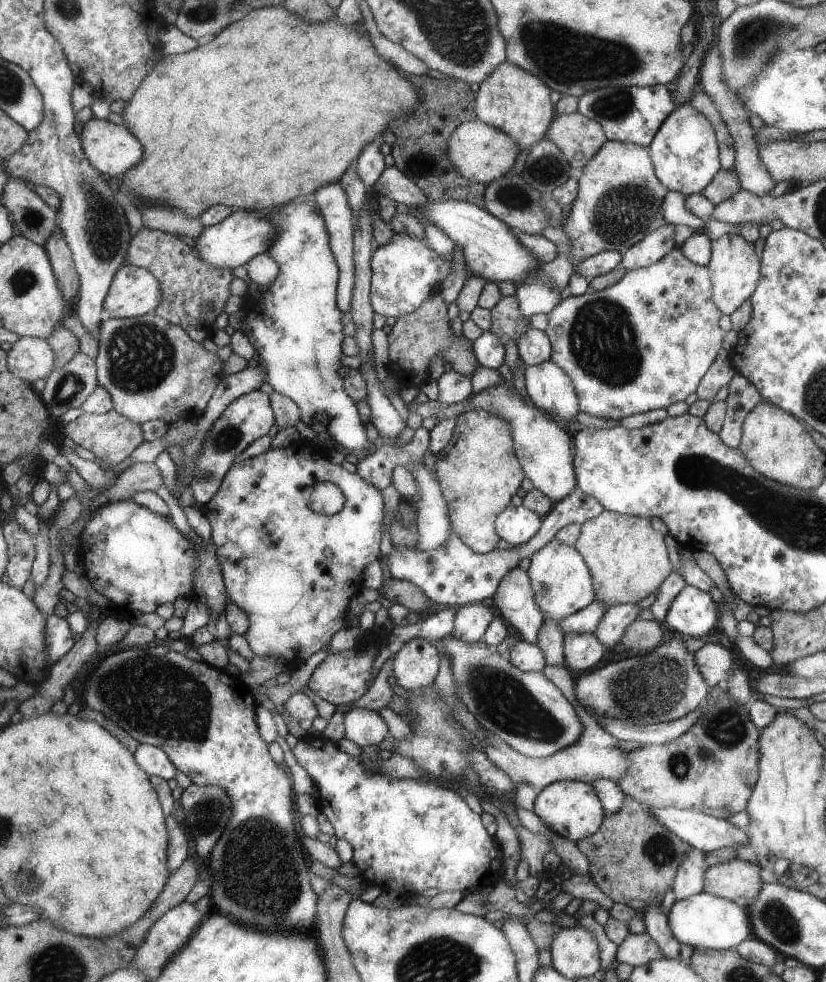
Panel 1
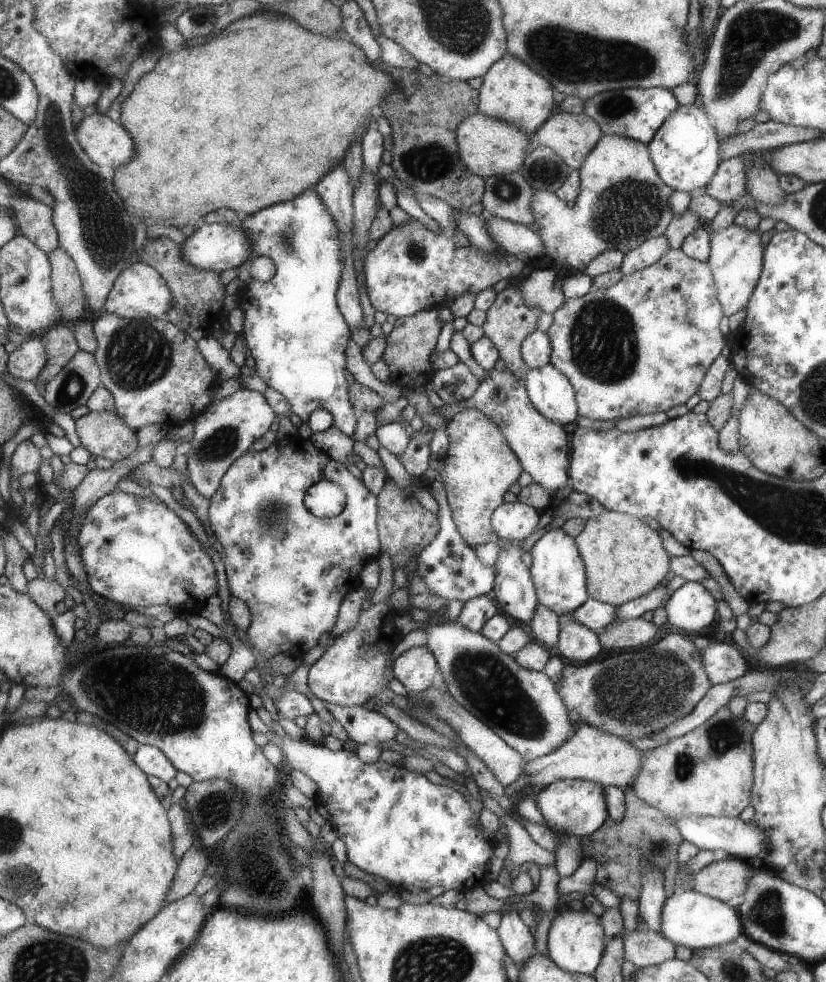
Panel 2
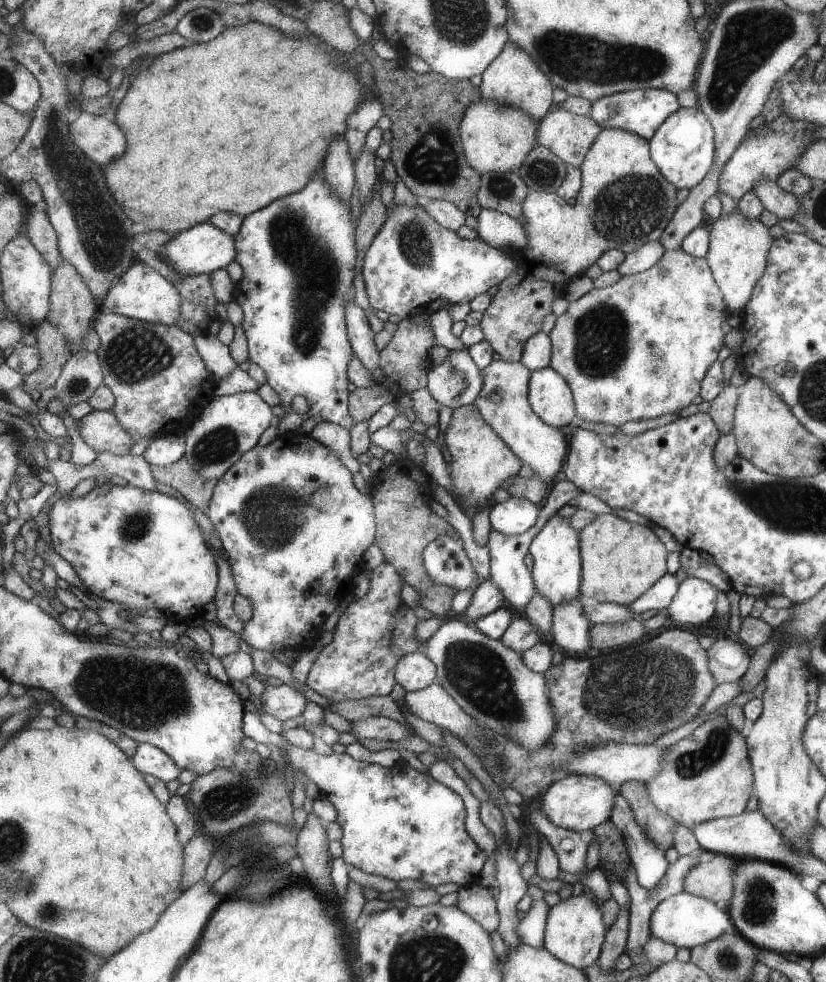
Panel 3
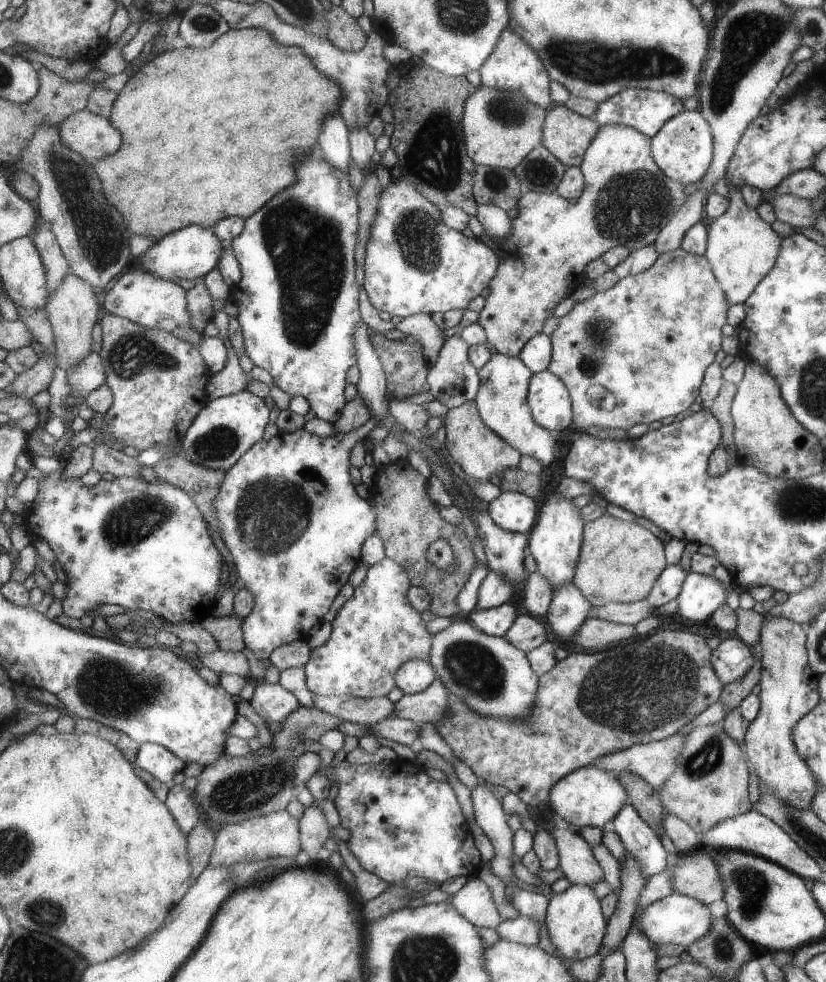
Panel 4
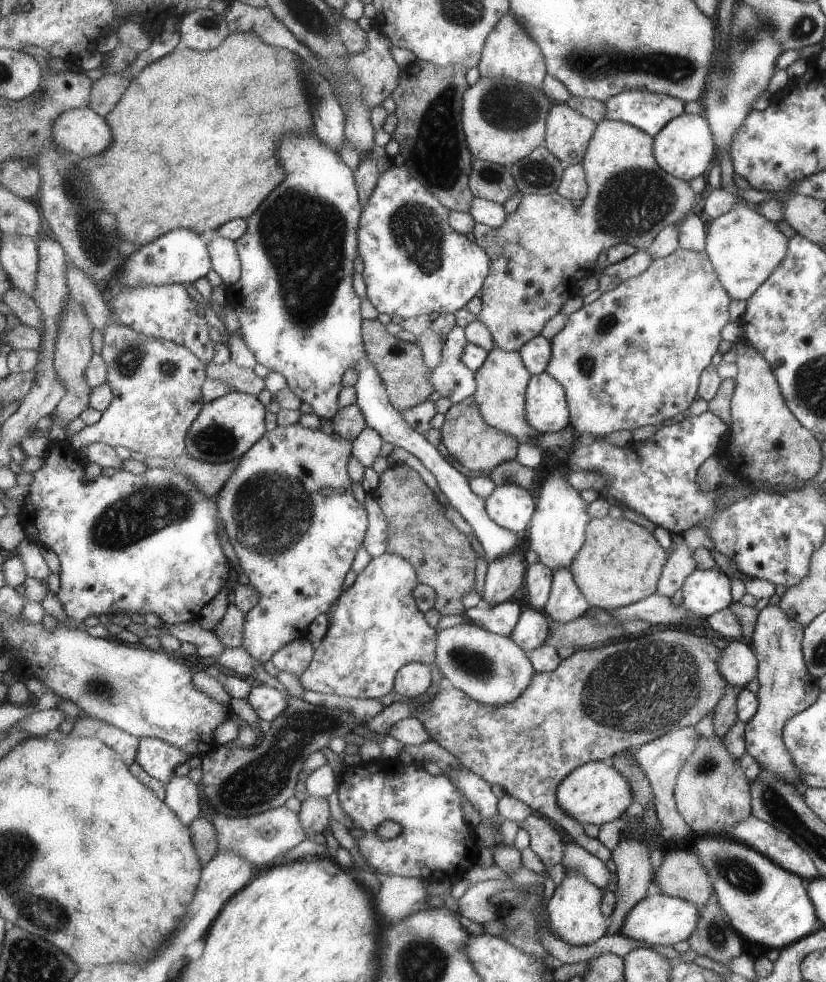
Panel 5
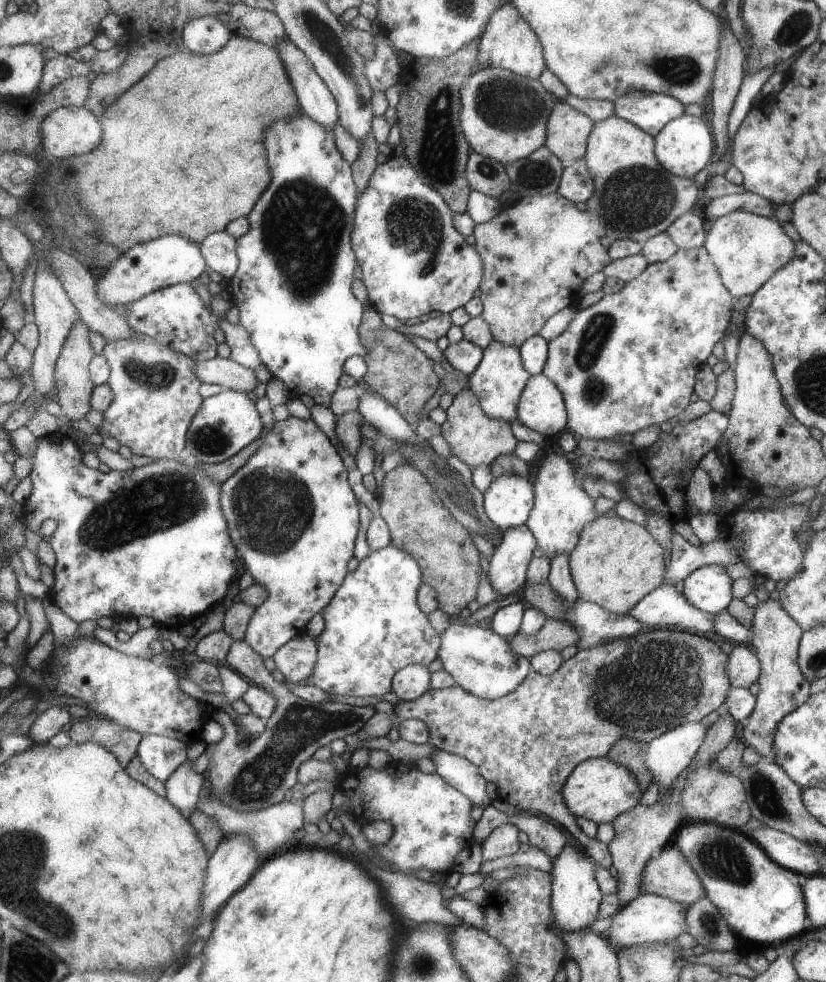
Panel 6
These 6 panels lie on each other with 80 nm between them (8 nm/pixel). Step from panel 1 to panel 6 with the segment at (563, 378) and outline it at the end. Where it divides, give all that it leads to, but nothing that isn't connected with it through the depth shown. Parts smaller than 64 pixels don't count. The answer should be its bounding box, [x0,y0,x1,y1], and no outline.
[518,373,567,436]

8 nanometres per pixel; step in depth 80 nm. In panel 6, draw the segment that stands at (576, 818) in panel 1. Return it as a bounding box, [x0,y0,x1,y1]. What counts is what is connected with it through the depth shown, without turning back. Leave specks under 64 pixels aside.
[563,757,642,824]

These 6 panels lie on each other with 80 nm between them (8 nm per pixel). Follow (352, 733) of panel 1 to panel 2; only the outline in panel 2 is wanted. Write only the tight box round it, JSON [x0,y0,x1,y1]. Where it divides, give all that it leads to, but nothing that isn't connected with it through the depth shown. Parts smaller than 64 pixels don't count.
[321,701,402,745]

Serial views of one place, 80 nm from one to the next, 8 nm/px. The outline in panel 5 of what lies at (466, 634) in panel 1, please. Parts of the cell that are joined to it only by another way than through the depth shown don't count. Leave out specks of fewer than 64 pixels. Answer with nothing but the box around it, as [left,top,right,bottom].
[484,534,531,605]

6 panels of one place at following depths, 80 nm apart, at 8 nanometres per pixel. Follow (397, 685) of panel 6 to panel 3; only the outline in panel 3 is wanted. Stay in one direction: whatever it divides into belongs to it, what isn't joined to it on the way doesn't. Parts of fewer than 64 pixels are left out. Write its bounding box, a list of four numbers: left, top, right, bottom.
[396,650,437,693]

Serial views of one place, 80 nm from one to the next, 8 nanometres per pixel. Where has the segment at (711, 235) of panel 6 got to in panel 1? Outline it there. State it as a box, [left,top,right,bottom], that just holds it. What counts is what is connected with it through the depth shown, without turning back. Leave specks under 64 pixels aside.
[706,233,760,315]

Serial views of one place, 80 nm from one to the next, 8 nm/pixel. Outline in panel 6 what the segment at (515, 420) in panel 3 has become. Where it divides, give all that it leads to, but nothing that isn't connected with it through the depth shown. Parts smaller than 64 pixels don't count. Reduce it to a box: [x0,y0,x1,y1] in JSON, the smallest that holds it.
[468,339,532,423]

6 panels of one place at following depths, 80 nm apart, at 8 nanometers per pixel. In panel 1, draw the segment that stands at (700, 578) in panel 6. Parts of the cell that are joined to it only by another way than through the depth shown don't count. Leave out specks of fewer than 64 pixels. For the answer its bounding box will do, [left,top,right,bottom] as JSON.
[665,585,719,639]

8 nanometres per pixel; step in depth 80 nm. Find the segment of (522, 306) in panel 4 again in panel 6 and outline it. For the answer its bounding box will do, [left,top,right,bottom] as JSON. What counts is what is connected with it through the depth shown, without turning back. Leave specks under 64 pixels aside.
[474,115,698,347]

